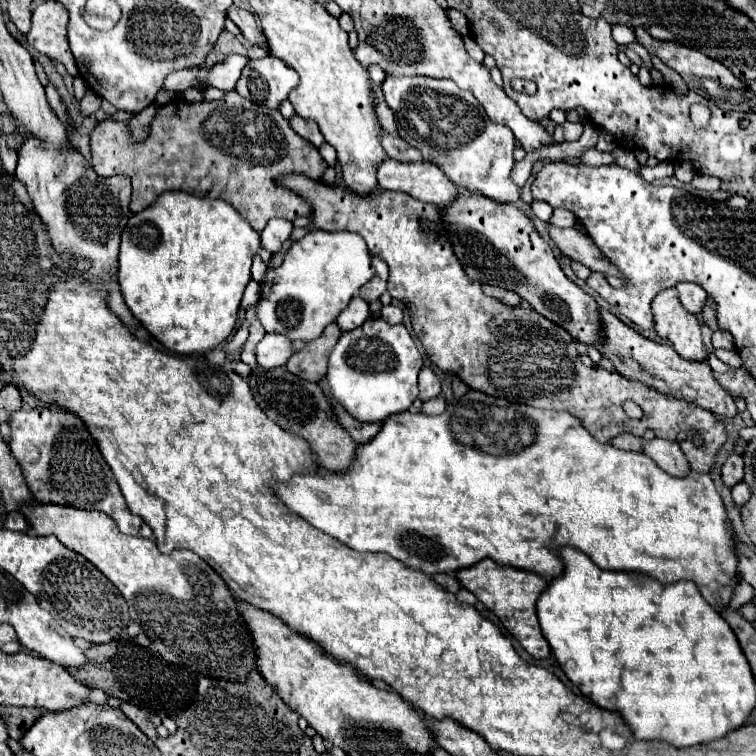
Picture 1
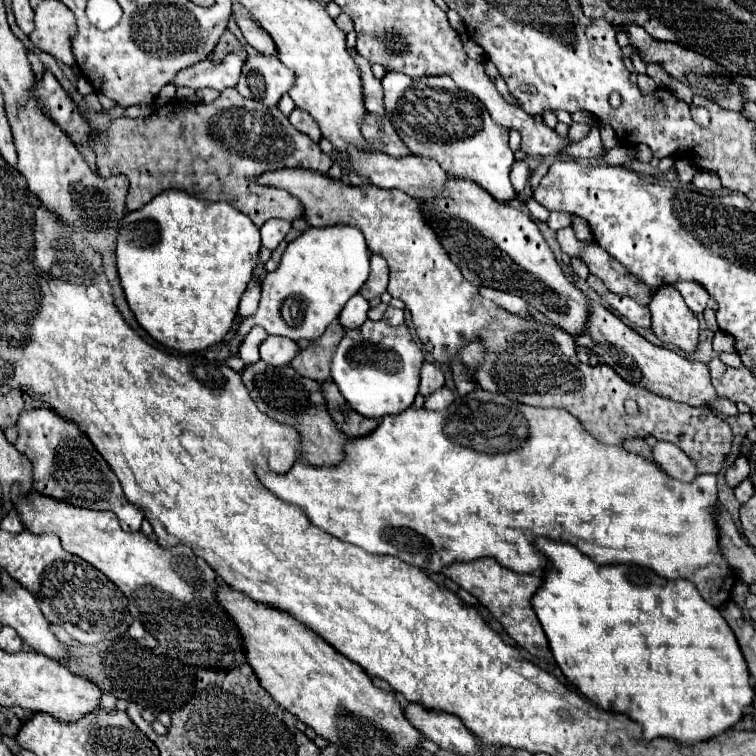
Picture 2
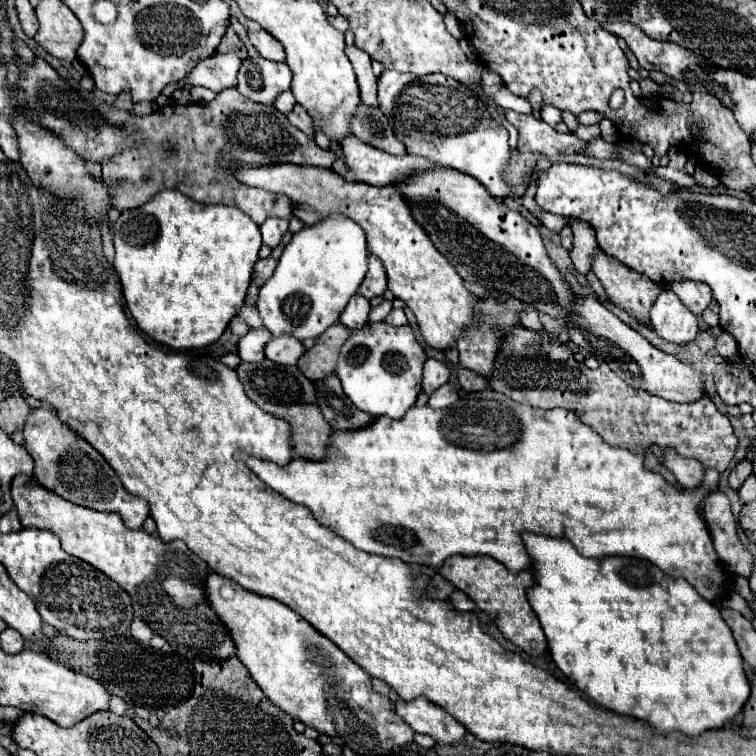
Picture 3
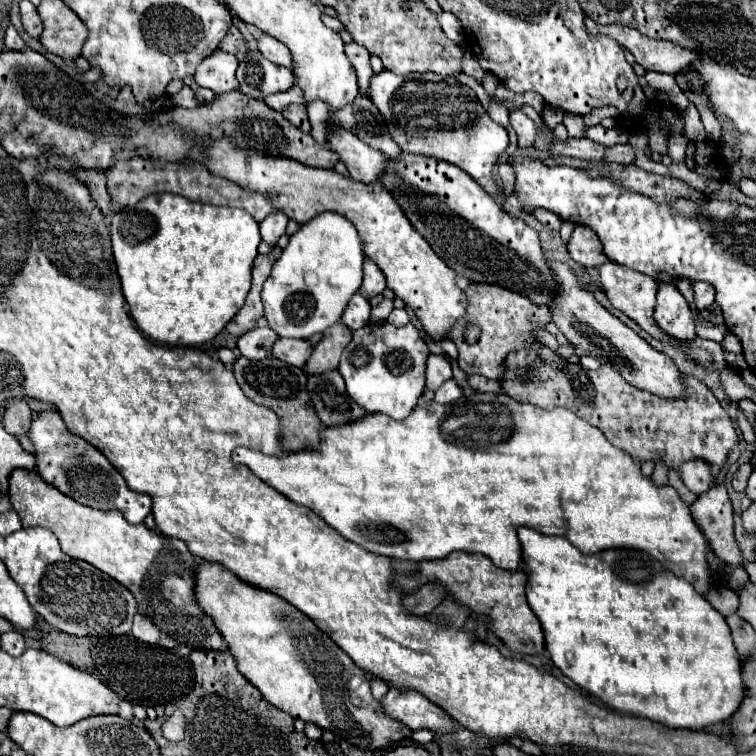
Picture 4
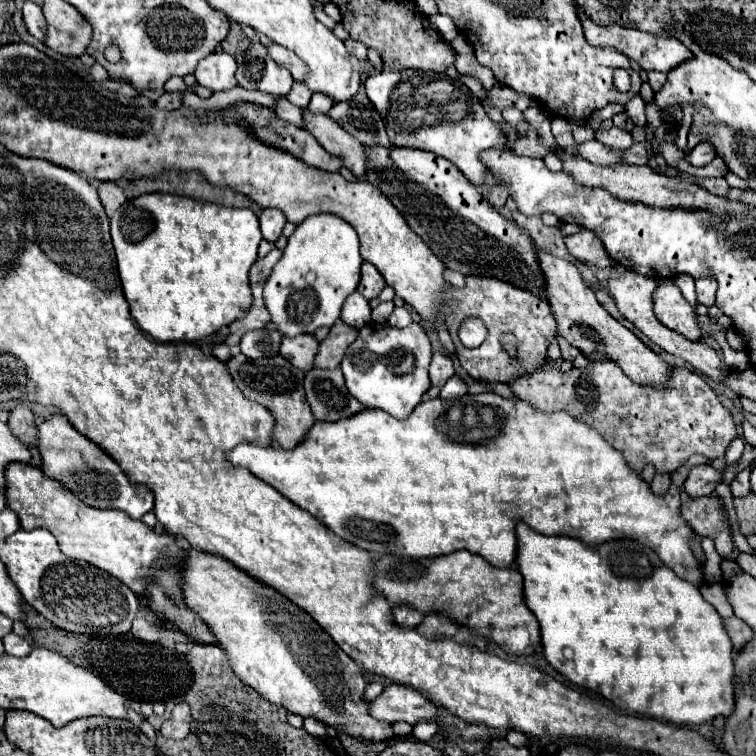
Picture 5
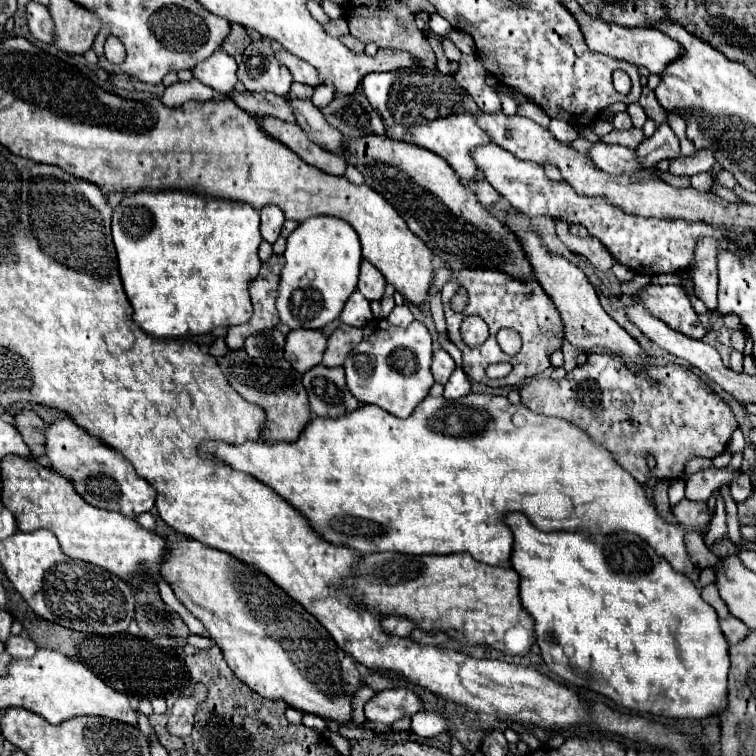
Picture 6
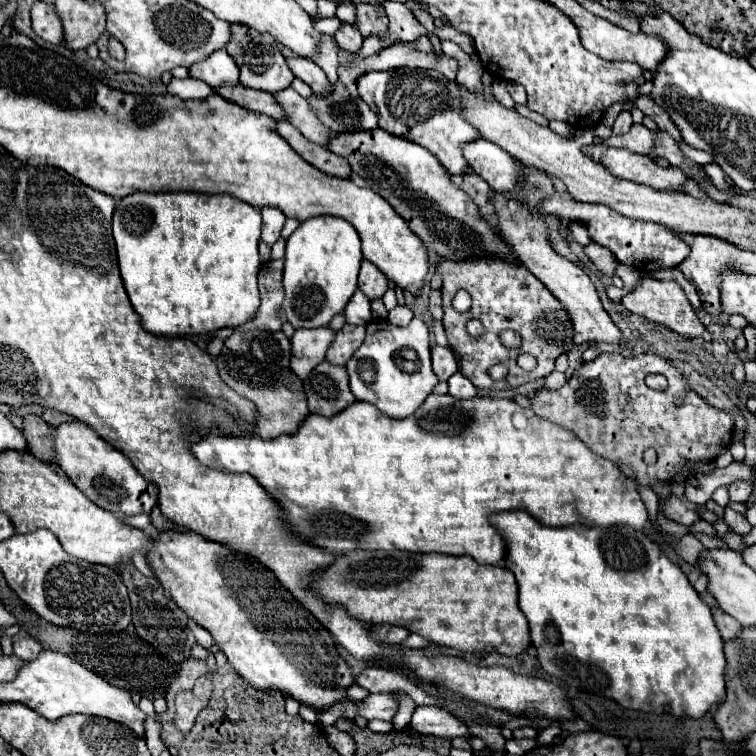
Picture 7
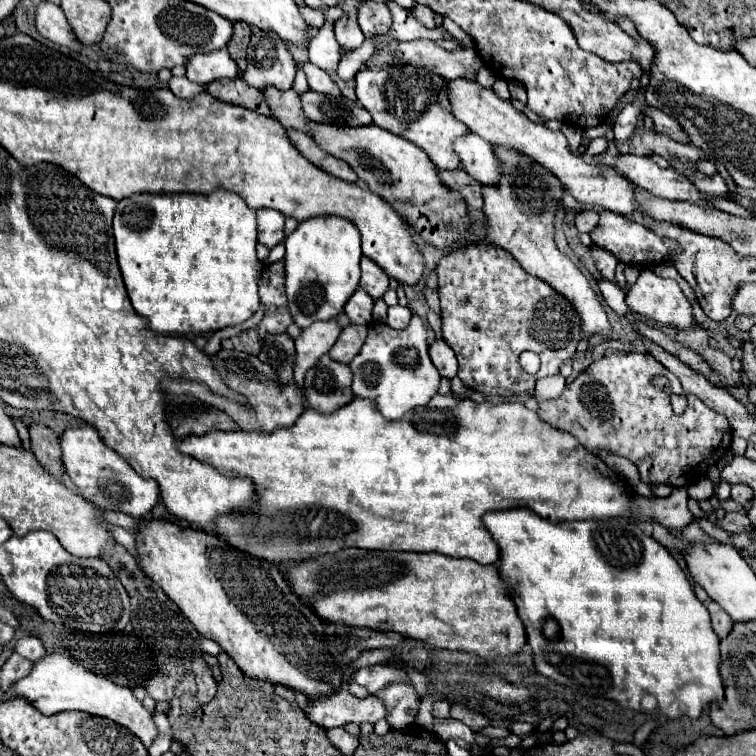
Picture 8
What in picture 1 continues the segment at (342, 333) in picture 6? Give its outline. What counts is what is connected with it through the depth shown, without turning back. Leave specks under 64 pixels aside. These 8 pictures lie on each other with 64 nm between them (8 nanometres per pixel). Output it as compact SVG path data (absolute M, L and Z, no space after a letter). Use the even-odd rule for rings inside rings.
M336 322L328 324L326 330L322 332L320 338L308 342L300 352L296 352L286 368L292 374L298 374L304 380L312 380L312 382L320 382L326 376L328 370L328 356L332 352L332 348L336 346L338 338L342 336L342 330L338 328Z

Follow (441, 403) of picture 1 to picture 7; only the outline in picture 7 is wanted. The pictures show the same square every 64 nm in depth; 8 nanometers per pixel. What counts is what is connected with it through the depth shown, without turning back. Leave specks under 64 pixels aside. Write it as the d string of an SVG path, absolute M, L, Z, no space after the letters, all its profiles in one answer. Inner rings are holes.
M456 372L448 380L448 394L454 398L474 398L478 394L478 390L474 388L474 384L468 378L464 378L460 372Z

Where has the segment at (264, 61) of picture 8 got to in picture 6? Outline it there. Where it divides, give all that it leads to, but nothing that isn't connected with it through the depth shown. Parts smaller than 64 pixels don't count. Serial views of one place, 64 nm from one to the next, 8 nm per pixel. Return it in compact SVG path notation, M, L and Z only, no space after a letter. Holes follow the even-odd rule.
M258 38L242 54L238 80L250 92L274 92L284 96L290 92L292 74L276 60L272 44L264 38Z

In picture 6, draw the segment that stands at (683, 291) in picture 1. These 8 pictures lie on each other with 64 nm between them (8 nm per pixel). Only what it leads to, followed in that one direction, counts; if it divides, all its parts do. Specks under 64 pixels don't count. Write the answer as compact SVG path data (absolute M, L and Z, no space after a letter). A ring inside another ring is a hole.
M702 238L696 244L696 256L690 268L686 268L688 278L694 284L696 296L706 304L708 310L716 310L718 308L718 300L716 300L716 292L718 292L718 266L716 266L716 258L722 250L728 252L736 252L736 246L728 240L712 240L712 238Z

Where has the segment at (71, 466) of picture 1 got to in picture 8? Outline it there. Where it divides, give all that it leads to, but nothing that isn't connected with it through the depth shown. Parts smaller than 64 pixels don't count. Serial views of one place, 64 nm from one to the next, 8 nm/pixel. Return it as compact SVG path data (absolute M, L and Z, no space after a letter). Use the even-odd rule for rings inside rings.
M90 424L68 428L60 438L60 446L64 452L62 460L66 466L66 474L76 484L76 488L82 492L82 496L94 502L94 506L102 510L118 510L134 518L146 516L156 506L158 502L156 480L144 480L142 476L138 476L132 470L132 466L126 464L122 456L118 456L112 448L108 448L100 440L96 428L92 428Z

